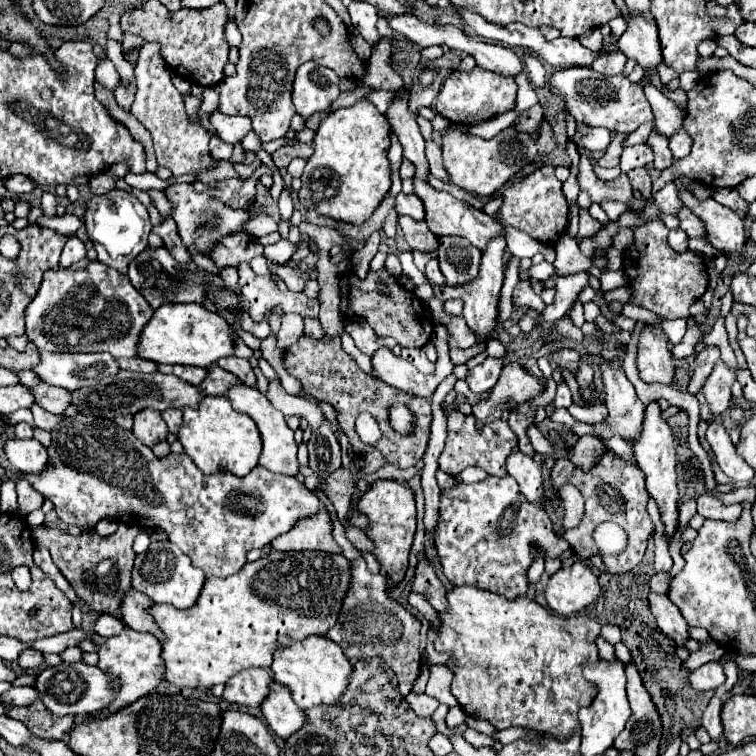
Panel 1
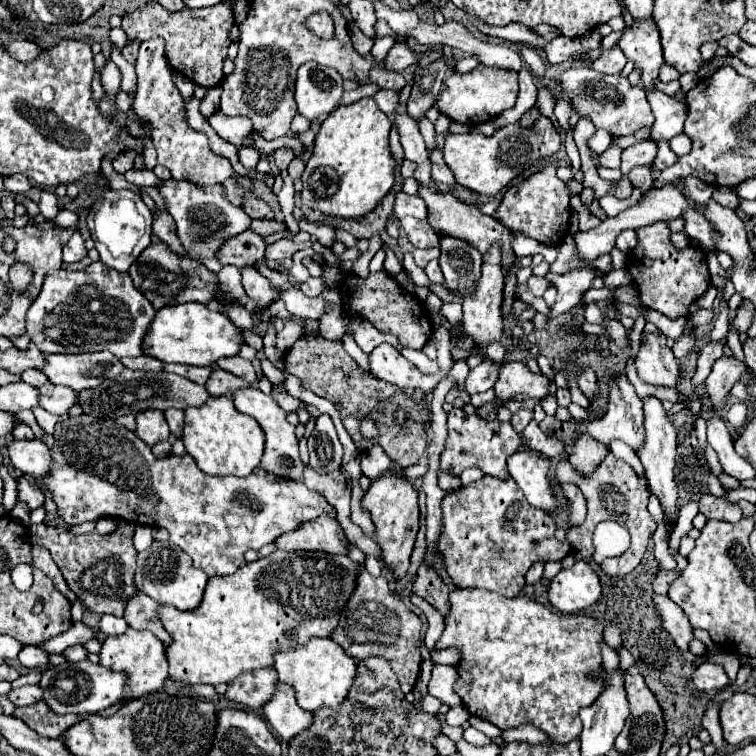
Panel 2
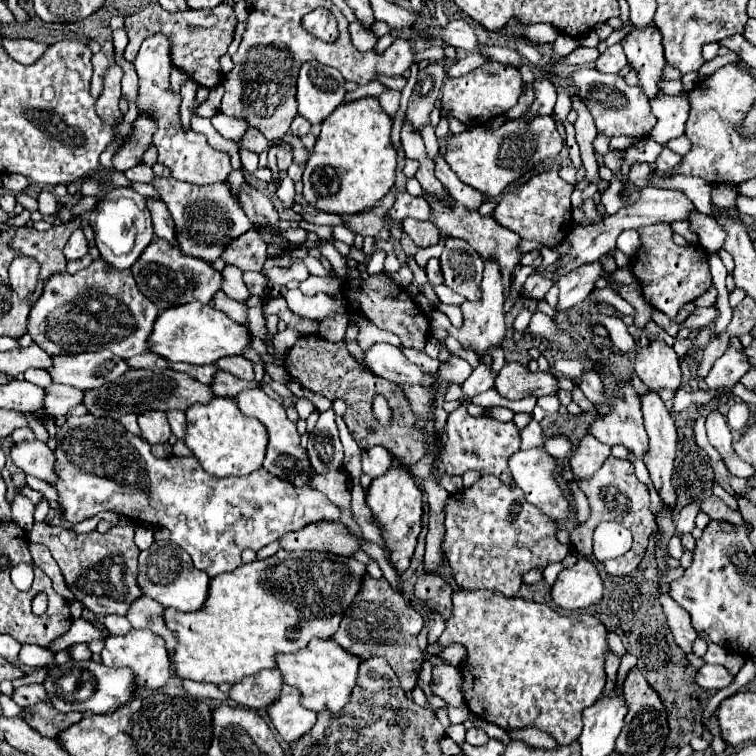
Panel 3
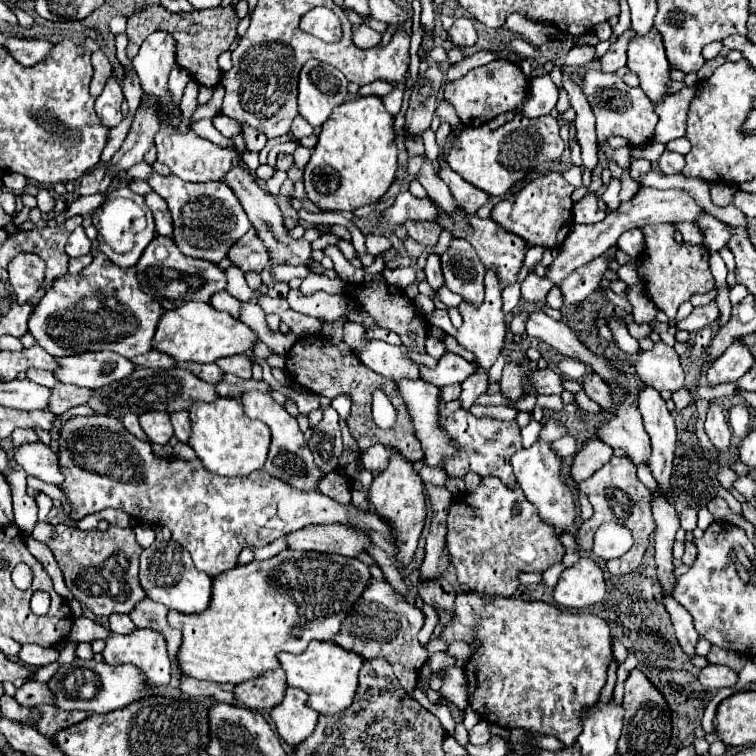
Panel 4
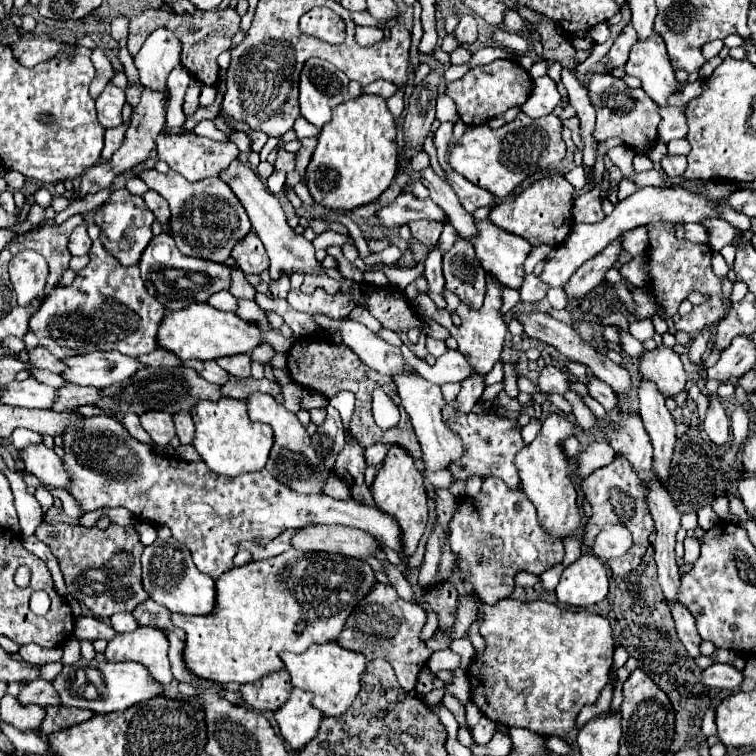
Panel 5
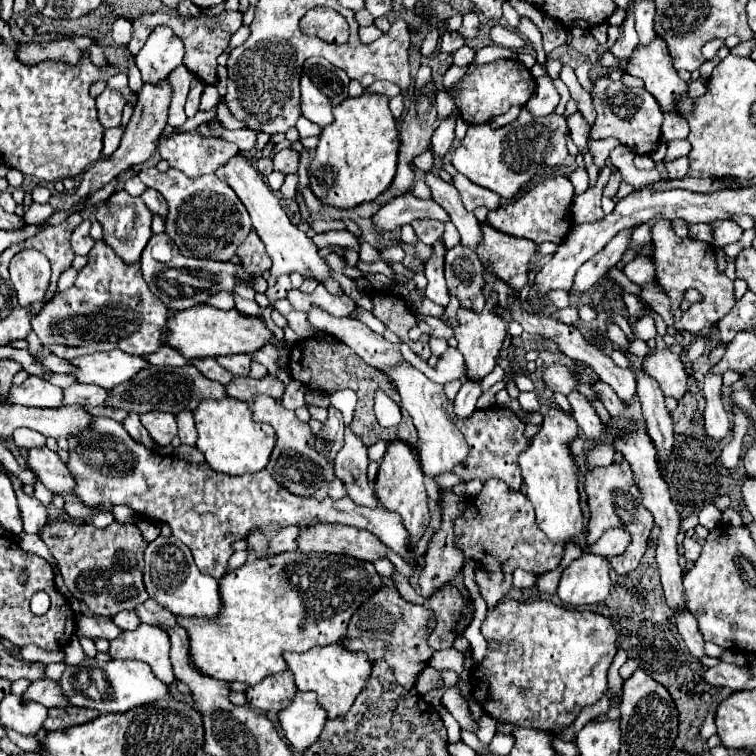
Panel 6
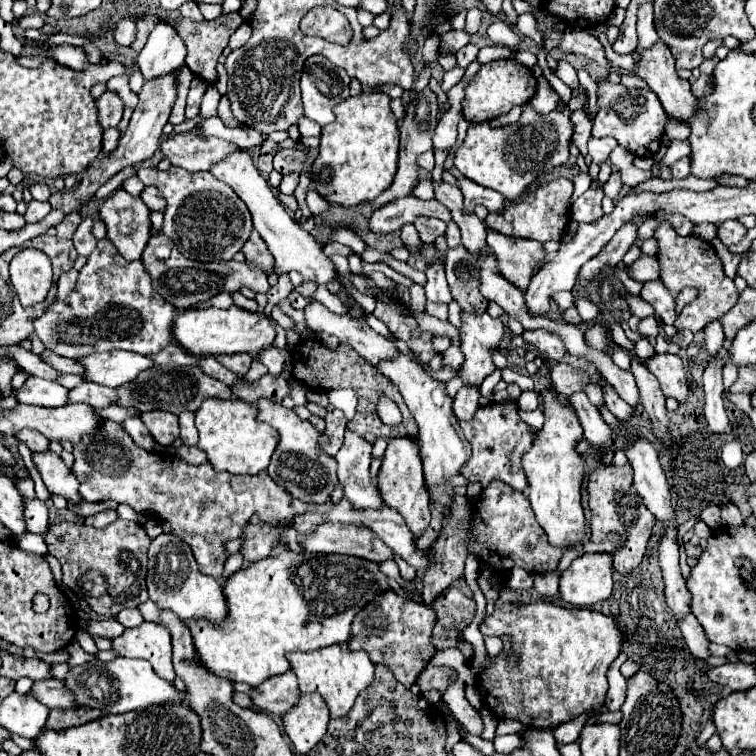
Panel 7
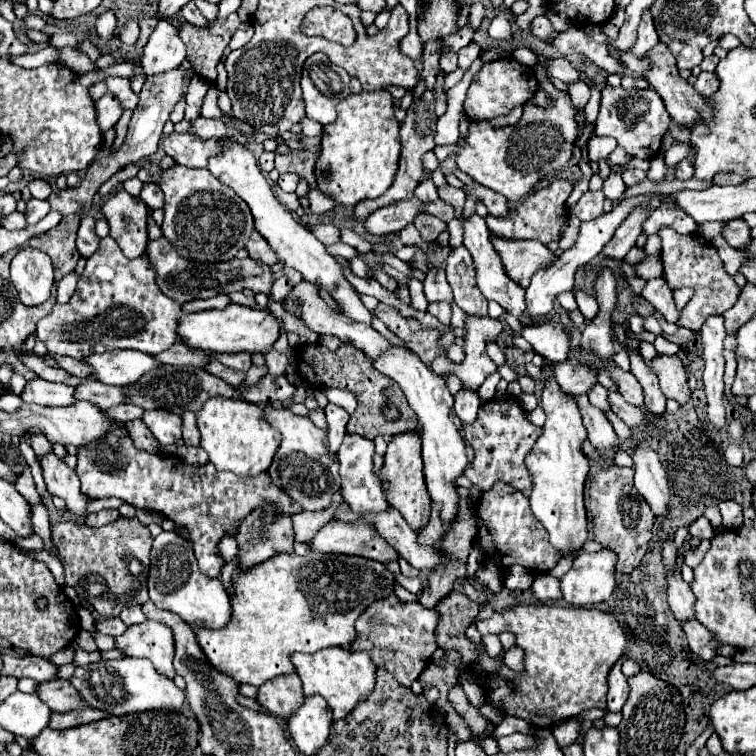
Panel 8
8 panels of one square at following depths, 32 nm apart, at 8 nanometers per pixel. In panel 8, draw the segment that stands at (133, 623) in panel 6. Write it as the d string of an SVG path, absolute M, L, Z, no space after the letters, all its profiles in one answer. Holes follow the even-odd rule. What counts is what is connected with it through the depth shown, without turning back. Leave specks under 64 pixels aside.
M130 606L130 608L122 610L120 618L122 618L122 622L124 622L126 626L140 624L140 622L144 622L144 620L146 620L146 616L144 616L144 614L142 614L142 610L140 610L140 606Z

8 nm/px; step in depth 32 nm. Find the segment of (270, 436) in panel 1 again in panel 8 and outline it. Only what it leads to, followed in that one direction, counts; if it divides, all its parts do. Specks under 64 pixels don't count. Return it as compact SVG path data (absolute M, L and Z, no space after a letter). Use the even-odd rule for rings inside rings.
M260 404L264 410L264 418L272 428L282 434L282 442L274 454L274 462L270 464L272 482L282 488L292 500L302 504L304 510L324 510L332 504L332 496L340 490L340 474L336 454L330 454L324 446L326 430L320 430L312 424L310 418L302 418L292 414L288 408L274 408L272 404Z

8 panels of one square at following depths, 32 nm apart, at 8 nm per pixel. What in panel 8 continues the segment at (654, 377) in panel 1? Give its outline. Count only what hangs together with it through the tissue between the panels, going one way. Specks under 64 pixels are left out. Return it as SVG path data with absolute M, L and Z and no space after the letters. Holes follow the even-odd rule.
M656 356L648 362L660 380L660 388L666 398L674 398L680 404L690 400L690 388L686 382L686 370L678 356Z

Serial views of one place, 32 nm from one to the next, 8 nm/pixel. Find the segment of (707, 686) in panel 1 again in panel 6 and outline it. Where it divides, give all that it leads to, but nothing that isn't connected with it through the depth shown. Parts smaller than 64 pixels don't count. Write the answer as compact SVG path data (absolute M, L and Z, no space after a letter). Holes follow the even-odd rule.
M722 662L716 664L716 666L712 666L712 668L708 668L704 672L704 680L710 686L718 686L718 688L728 686L734 692L744 690L746 686L750 686L754 682L748 666L742 666L740 668L736 664L722 664Z

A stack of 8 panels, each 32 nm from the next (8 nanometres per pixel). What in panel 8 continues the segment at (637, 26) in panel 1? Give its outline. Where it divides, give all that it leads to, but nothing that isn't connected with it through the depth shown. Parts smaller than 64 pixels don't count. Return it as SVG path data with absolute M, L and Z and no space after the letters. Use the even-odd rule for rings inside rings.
M658 42L658 46L654 46L654 50L650 50L650 54L646 54L646 58L650 60L650 70L646 70L642 76L648 80L650 88L656 90L660 94L660 98L664 100L664 106L666 106L672 122L692 128L696 118L708 118L708 120L712 118L710 104L684 78L680 78L674 56L670 54L670 50L666 50L666 46L662 46L662 42Z

